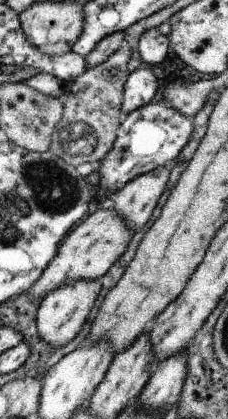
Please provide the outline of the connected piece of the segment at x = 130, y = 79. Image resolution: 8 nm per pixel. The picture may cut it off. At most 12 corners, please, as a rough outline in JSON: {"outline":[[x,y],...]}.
{"outline":[[151,66],[128,73],[122,117],[145,106],[157,90]]}

